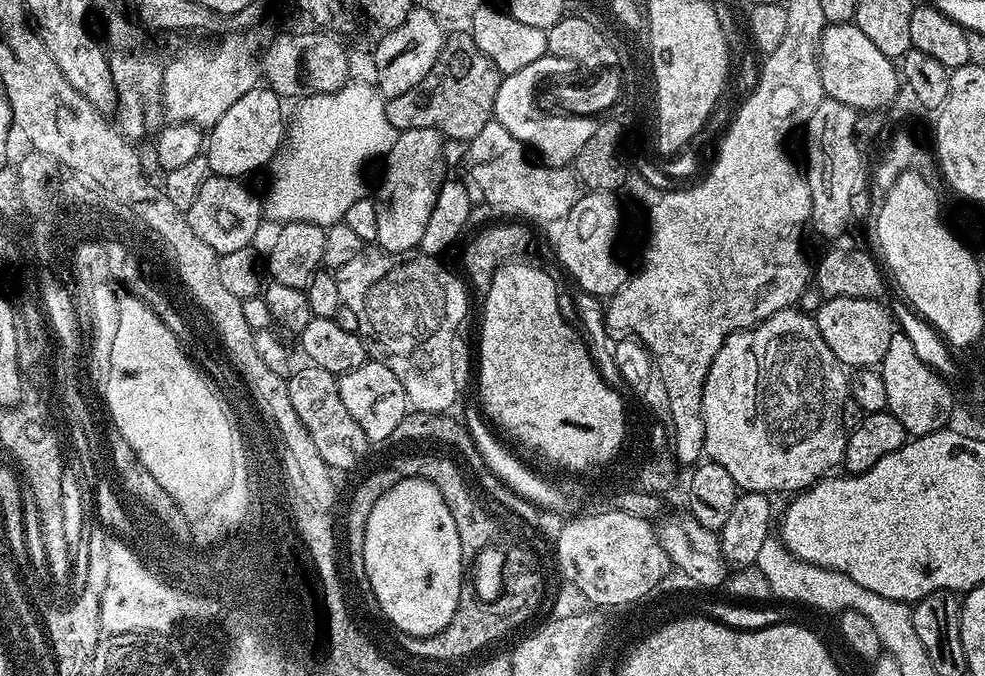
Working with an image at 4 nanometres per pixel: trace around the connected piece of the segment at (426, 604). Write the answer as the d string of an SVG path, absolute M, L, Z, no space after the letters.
M417 474L397 479L395 483L389 485L385 493L378 498L378 501L380 504L376 504L375 510L372 510L372 524L368 524L368 562L362 566L364 576L372 572L372 580L367 583L367 587L370 592L376 595L374 604L382 613L383 619L385 616L398 631L404 632L403 635L405 637L410 637L414 634L430 634L434 629L442 627L444 620L448 620L452 616L452 612L458 606L460 590L465 585L466 559L462 542L459 540L458 526L455 525L454 514L451 513L446 498L439 492L435 482L430 479L424 479Z

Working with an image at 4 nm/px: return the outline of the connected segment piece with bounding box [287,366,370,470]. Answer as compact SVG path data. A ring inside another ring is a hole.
M315 366L303 367L293 376L287 377L290 406L298 410L298 418L302 418L306 430L310 430L310 438L314 438L314 446L318 446L318 454L322 454L329 468L333 470L352 468L363 458L364 451L370 448L370 441L366 438L362 426L358 426L358 422L350 418L350 410L346 410L342 402L337 373Z

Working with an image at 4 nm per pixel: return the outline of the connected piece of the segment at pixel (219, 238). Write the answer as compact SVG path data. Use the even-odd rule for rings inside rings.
M209 175L186 210L188 225L194 234L198 234L198 238L202 238L202 242L206 242L206 246L213 248L217 254L249 247L260 228L261 201L255 200L240 184L243 183L234 176Z

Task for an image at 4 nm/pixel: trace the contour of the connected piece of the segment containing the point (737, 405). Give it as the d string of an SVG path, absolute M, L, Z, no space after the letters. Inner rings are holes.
M795 307L783 308L781 312L775 312L773 316L768 316L761 320L759 324L754 324L750 328L743 328L741 332L731 332L722 342L718 354L714 354L714 362L710 362L710 370L706 374L704 383L704 393L702 394L702 415L704 417L704 451L703 455L712 460L718 466L723 466L730 473L730 478L734 478L737 489L744 492L764 492L775 494L774 492L792 492L799 494L812 487L817 480L825 474L831 473L835 464L839 465L844 459L848 432L845 431L842 422L843 404L850 398L850 379L846 373L845 365L840 363L826 346L826 338L818 330L815 319L803 310Z

